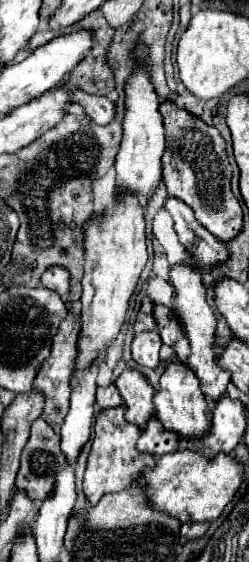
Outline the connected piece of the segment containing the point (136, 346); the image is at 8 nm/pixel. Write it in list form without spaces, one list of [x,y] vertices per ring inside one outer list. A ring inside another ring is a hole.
[[[156,331],[138,333],[138,335],[134,335],[134,341],[130,345],[132,359],[142,367],[156,369],[160,365],[160,357],[158,357],[160,347],[162,347],[162,341],[158,339]]]

